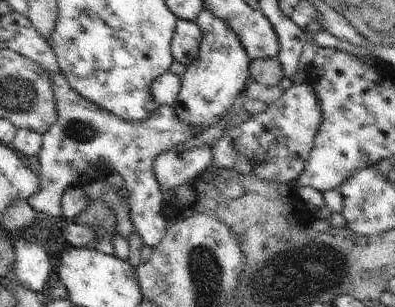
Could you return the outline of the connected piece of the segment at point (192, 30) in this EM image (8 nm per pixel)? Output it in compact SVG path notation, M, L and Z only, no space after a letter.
M178 19L170 47L173 58L189 66L200 53L200 42L203 38L202 28L196 21Z

